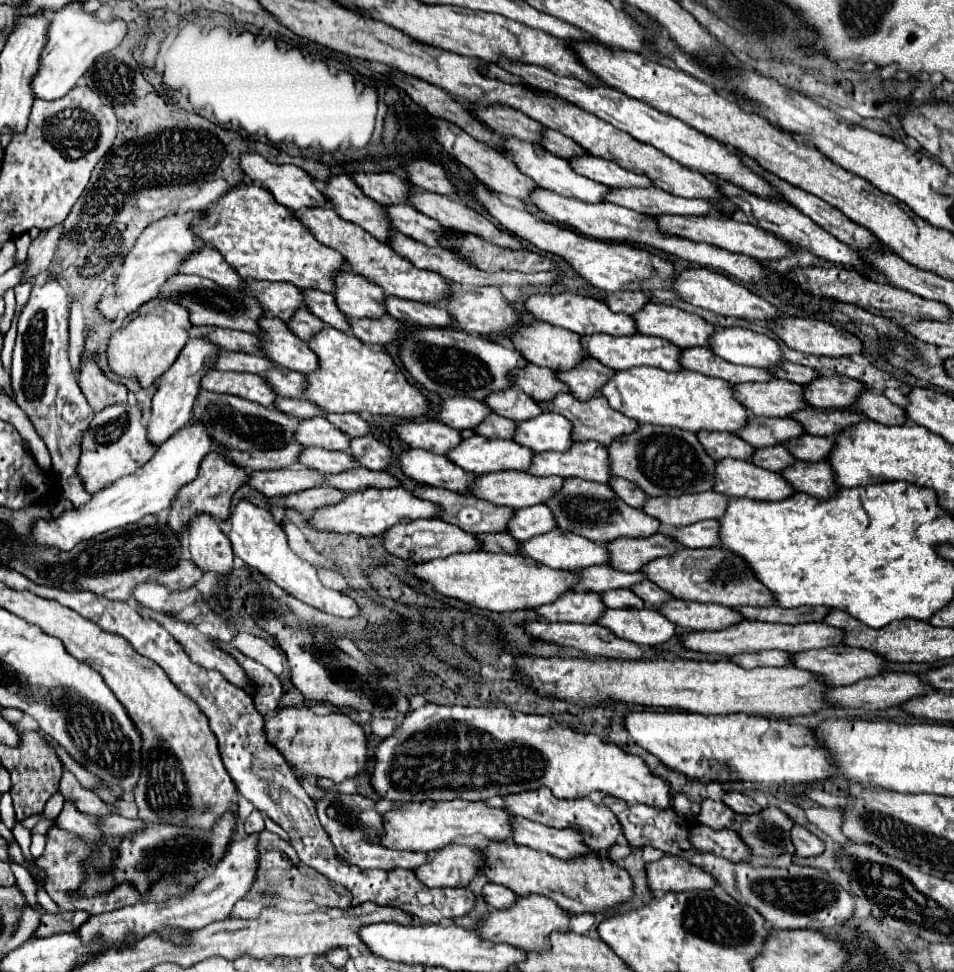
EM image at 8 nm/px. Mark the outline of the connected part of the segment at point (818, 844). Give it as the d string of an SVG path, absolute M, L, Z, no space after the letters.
M798 824L792 830L792 842L796 846L796 856L804 856L804 858L820 856L824 852L824 848L826 848L824 842L818 836L814 836L804 826L798 826Z

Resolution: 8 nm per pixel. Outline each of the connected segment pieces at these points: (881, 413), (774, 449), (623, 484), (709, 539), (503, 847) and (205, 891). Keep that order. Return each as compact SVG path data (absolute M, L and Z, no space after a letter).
M862 390L856 398L856 408L866 414L874 422L882 422L886 426L900 426L906 424L904 410L896 404L892 404L882 392L874 390Z
M776 444L776 446L766 446L766 448L754 450L750 462L756 464L756 466L760 466L760 468L764 468L764 470L780 472L782 468L790 466L796 460L788 454L788 450L782 444Z
M612 478L608 482L608 486L614 490L614 494L624 500L628 506L632 508L642 508L646 496L644 492L640 492L640 488L636 488L636 484L628 484L626 480L620 480L620 478Z
M702 520L686 528L676 528L670 532L670 538L682 544L684 548L712 548L716 546L718 520Z
M488 842L482 848L486 864L482 866L482 874L496 884L510 888L516 896L540 894L558 904L568 914L584 914L584 912L602 912L620 902L632 898L632 880L628 872L604 858L598 856L576 856L572 860L560 860L552 854L538 852L526 846L518 846L514 842Z
M258 834L248 836L246 840L236 840L230 844L226 856L216 864L216 870L210 876L202 876L196 884L186 890L182 896L168 898L164 902L136 902L132 906L122 906L114 912L104 912L90 916L86 924L80 926L80 938L92 940L92 936L104 936L104 940L120 940L124 932L152 932L152 928L160 928L160 924L176 924L176 928L204 928L216 920L226 920L232 914L234 904L250 890L256 868L258 868Z

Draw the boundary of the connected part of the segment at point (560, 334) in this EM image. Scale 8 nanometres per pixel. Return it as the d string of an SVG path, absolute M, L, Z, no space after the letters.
M544 322L518 326L510 334L510 342L530 364L550 370L568 370L586 358L578 334Z

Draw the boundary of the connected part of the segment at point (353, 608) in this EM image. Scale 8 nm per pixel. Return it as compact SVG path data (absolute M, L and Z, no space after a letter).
M242 500L238 506L232 508L230 514L230 522L232 522L232 530L228 534L234 554L240 556L250 568L258 570L260 574L264 574L266 578L270 578L274 584L278 584L284 592L292 594L294 598L326 612L332 616L358 616L358 606L352 598L348 598L346 594L340 594L336 590L324 588L316 576L316 570L312 564L300 560L288 546L286 534L282 530L282 526L278 526L274 522L274 516L270 510L266 508L258 508L246 500Z

